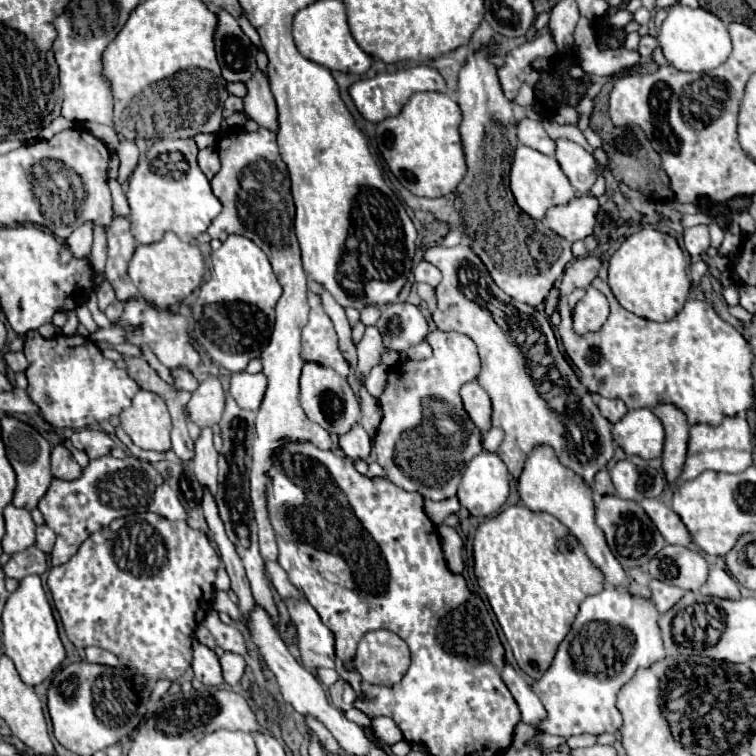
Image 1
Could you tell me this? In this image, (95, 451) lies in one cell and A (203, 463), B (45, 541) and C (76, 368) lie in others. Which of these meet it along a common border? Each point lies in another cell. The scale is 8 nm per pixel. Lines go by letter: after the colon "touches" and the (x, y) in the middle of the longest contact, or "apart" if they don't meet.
A: apart
B: apart
C: touches (84, 428)

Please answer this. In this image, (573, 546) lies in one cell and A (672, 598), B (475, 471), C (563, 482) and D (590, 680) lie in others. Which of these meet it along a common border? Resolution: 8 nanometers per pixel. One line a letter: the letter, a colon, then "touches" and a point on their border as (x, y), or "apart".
A: apart
B: touches (490, 516)
C: touches (574, 537)
D: touches (568, 632)

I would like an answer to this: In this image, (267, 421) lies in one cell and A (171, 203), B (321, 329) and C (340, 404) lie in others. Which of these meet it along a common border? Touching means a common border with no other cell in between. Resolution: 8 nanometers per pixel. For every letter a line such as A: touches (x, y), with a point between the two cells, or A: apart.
A: touches (220, 203)
B: touches (301, 343)
C: touches (304, 408)

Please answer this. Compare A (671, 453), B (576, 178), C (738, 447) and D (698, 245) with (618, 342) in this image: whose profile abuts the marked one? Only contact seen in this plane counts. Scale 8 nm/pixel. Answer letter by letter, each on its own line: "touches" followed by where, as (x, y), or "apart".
A: touches (676, 407)
B: apart
C: touches (720, 420)
D: apart

